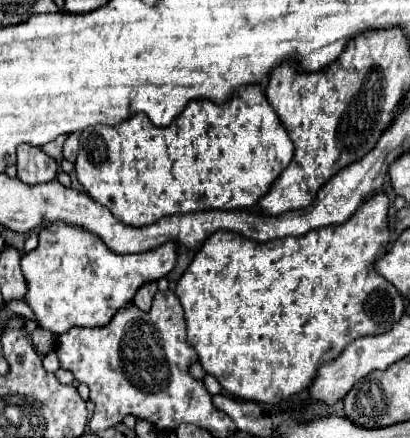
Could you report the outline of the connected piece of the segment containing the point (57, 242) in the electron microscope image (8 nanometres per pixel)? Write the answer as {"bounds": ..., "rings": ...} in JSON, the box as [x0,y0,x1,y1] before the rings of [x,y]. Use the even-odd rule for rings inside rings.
{"bounds":[21,222,177,336],"rings":[[[59,222],[47,224],[39,232],[37,248],[31,250],[29,254],[23,254],[23,258],[21,258],[21,270],[27,280],[27,294],[23,300],[33,310],[39,328],[49,330],[53,336],[61,336],[75,326],[103,326],[113,318],[113,314],[125,302],[133,300],[135,290],[139,286],[143,286],[143,282],[159,280],[159,278],[167,276],[173,270],[175,260],[177,260],[175,246],[159,246],[159,250],[121,256],[121,254],[109,252],[107,246],[103,246],[103,242],[99,238],[95,238],[95,234],[91,234],[91,232],[79,230],[75,226],[59,224]]]}

